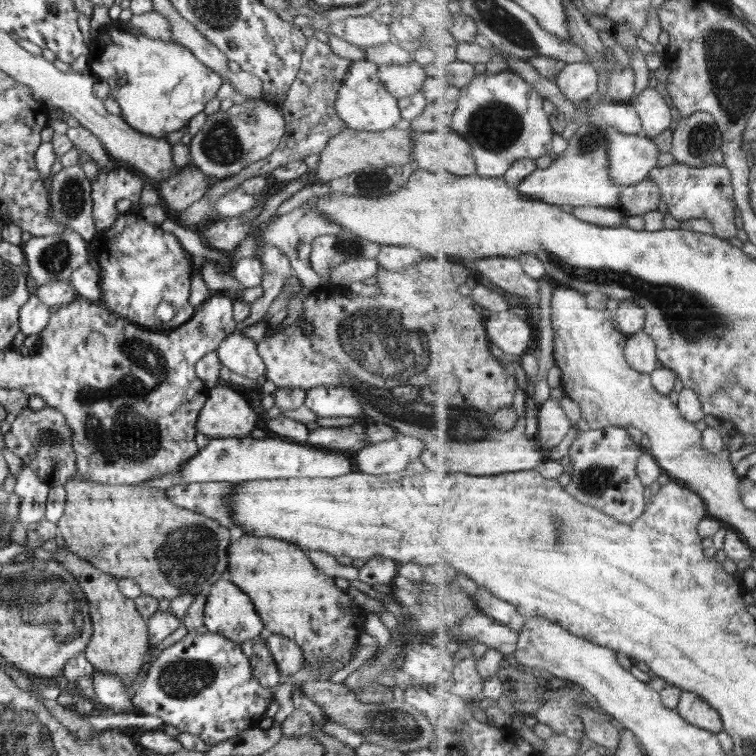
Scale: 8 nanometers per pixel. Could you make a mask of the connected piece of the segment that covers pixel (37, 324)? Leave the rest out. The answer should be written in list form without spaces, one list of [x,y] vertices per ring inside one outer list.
[[[30,295],[19,312],[19,329],[25,335],[39,335],[48,324],[52,310],[42,295]]]

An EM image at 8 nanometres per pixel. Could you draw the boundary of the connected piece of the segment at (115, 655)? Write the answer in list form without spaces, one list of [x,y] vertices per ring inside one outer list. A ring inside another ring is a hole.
[[[65,544],[57,546],[52,560],[62,563],[64,569],[70,571],[78,581],[78,585],[82,587],[82,593],[86,594],[88,614],[92,621],[92,636],[83,650],[84,656],[96,671],[116,676],[130,688],[133,682],[138,682],[138,678],[143,674],[146,656],[152,649],[147,621],[140,616],[135,602],[131,598],[126,598],[118,590],[116,577],[102,572],[85,559],[70,552]]]

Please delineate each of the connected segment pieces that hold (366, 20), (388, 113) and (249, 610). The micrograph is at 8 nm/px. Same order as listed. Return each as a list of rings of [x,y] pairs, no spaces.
[[[370,14],[336,20],[328,31],[362,49],[386,44],[393,39],[390,25],[374,19]]]
[[[364,59],[351,62],[351,66],[346,71],[334,108],[348,128],[357,131],[380,132],[393,126],[403,125],[397,99],[386,90],[378,76],[378,68],[378,65]]]
[[[229,580],[214,582],[214,586],[206,594],[206,604],[203,612],[203,624],[211,633],[221,634],[230,640],[234,640],[238,645],[244,644],[260,634],[267,633],[260,616],[256,612],[251,598],[242,592],[234,583]]]

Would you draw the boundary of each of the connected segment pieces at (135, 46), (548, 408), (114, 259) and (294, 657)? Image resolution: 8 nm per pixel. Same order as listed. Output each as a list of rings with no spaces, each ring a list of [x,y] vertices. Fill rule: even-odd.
[[[117,27],[103,31],[92,40],[88,66],[98,80],[108,82],[109,96],[120,105],[119,115],[134,130],[157,139],[185,128],[216,97],[222,84],[222,77],[199,62],[188,48],[147,38],[141,32],[134,35]],[[120,78],[126,80],[123,86],[116,83]]]
[[[552,398],[546,403],[539,402],[538,411],[539,442],[548,450],[549,454],[552,454],[554,452],[552,449],[564,442],[564,438],[572,432],[575,425],[572,424],[568,412],[564,410],[562,402],[556,398]]]
[[[128,210],[118,214],[116,222],[108,228],[97,232],[96,238],[89,244],[90,256],[98,259],[100,273],[100,297],[97,304],[106,306],[113,313],[127,318],[128,321],[147,330],[167,332],[174,330],[181,324],[192,319],[196,307],[188,300],[192,273],[192,256],[184,250],[177,237],[162,230],[161,227],[150,225],[142,218],[140,213]]]
[[[266,634],[266,646],[276,662],[280,676],[299,673],[304,667],[302,648],[284,634]]]

